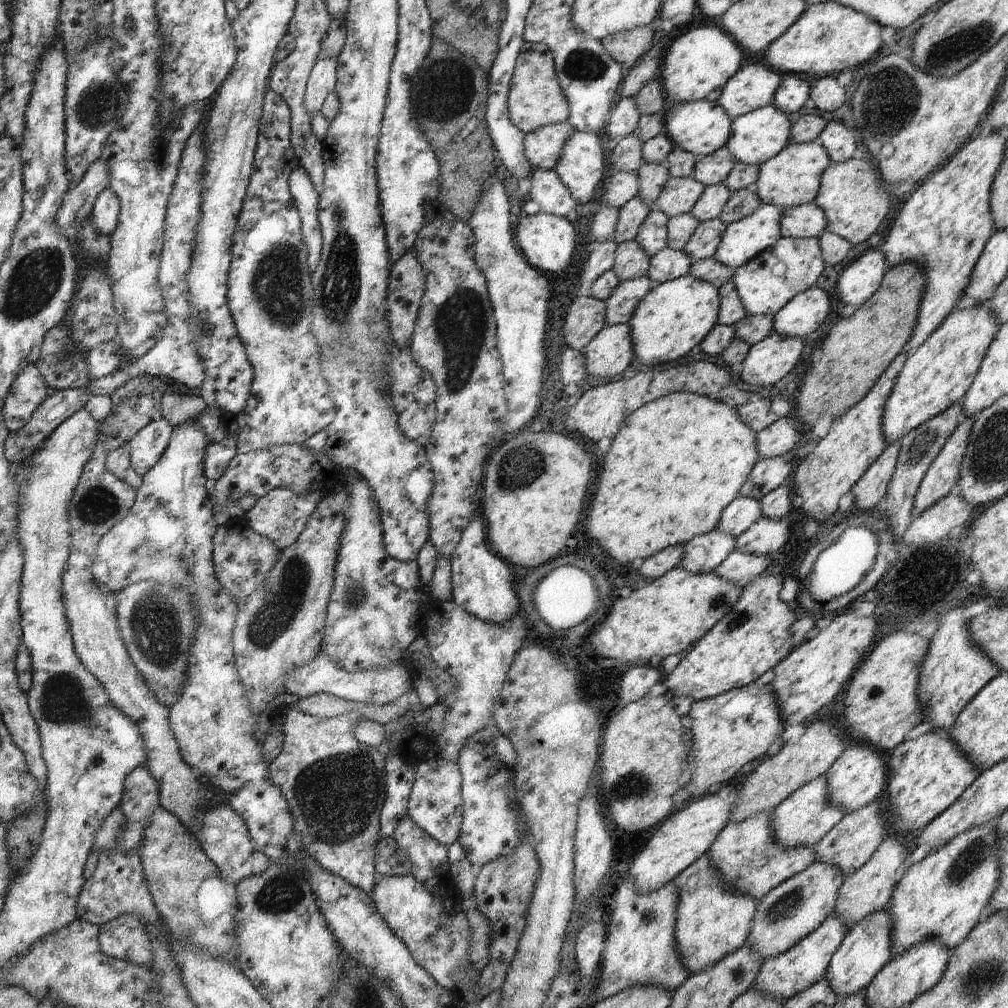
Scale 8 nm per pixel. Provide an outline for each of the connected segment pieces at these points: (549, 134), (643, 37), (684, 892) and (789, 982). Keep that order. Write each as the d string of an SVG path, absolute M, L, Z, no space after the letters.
M570 122L547 125L524 136L524 156L532 166L553 170L568 136L574 131Z
M648 26L623 31L604 38L604 49L627 73L651 50L654 33Z
M702 856L672 881L680 893L674 941L680 963L691 973L712 969L727 955L743 948L757 910L757 899L728 889L719 876L709 864L709 859Z
M830 915L817 930L814 930L785 954L764 961L754 980L753 988L762 995L781 999L784 1002L796 994L802 993L810 986L823 980L830 960L842 945L847 932L848 927Z

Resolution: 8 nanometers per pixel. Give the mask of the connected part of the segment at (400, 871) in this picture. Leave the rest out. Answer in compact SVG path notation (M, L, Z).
M381 837L375 845L376 873L391 876L405 876L412 874L414 868L407 855L398 847L391 837Z

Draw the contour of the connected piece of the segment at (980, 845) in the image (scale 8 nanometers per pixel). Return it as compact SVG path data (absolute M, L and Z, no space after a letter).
M995 820L960 834L940 851L930 853L922 862L907 864L903 878L892 892L891 906L887 910L891 921L890 949L893 958L927 941L952 949L960 945L980 923L1001 876L995 852Z

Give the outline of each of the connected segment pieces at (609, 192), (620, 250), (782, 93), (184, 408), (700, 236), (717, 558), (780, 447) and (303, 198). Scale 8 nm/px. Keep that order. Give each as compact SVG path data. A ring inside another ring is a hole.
M616 172L610 178L610 184L604 190L602 203L622 209L632 198L639 195L639 179L637 172Z
M632 240L618 243L613 270L620 281L641 278L647 275L649 268L650 256L638 242Z
M788 74L778 86L772 98L772 105L787 116L798 112L808 102L811 88L812 79L800 74Z
M173 392L165 393L160 399L158 408L165 419L173 428L187 421L193 421L207 410L206 402L198 396L180 396Z
M712 219L698 224L691 240L684 246L684 253L688 254L693 261L713 258L727 225L719 219Z
M712 530L683 546L681 568L693 574L714 571L736 549L736 536Z
M779 418L771 426L756 433L756 448L760 459L787 454L794 446L803 443L804 436L796 430L794 420Z
M296 166L290 174L288 183L293 203L299 211L301 232L308 250L307 266L312 274L318 267L321 258L323 239L317 218L319 194L314 189L304 168Z

